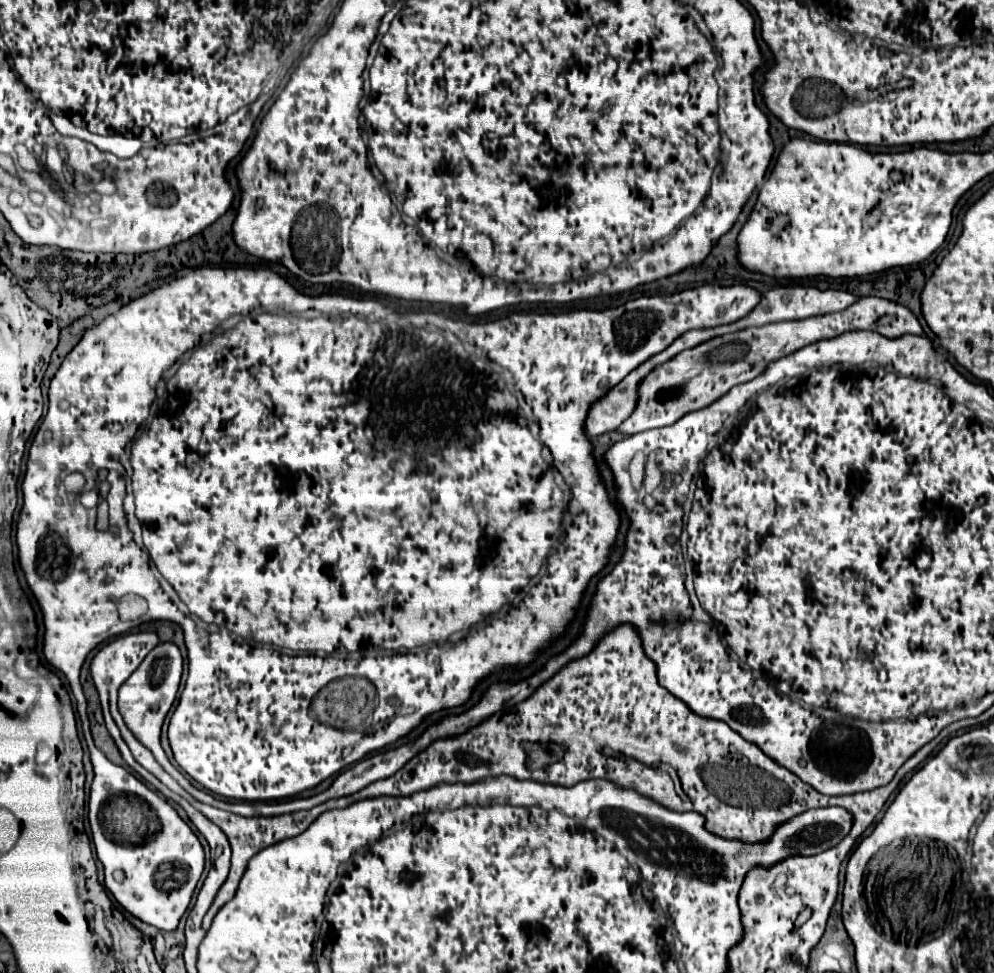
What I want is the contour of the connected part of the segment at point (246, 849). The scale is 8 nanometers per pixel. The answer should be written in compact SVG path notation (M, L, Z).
M190 794L186 796L186 800L188 800L196 810L200 810L202 814L206 814L216 826L220 826L220 828L226 832L226 836L228 836L228 840L230 840L230 846L232 846L232 868L230 868L228 880L222 884L222 888L218 890L218 894L216 894L216 898L214 898L210 910L206 912L204 922L202 922L202 930L208 930L208 928L210 928L212 918L216 916L216 912L234 896L234 890L238 888L238 882L240 882L240 878L242 878L242 874L244 874L244 870L246 870L246 864L248 864L248 860L250 860L254 854L258 854L262 848L272 846L272 844L276 844L276 842L280 842L280 840L298 836L298 834L304 832L322 812L332 810L332 808L344 808L344 806L350 804L350 796L344 796L344 798L338 798L338 800L328 800L328 802L324 802L324 804L318 804L316 808L310 808L310 810L300 810L300 812L296 812L296 814L282 814L282 816L272 816L272 818L268 818L268 816L252 816L252 818L246 818L246 816L238 816L238 814L232 814L232 812L218 810L218 808L214 808L214 806L196 802Z

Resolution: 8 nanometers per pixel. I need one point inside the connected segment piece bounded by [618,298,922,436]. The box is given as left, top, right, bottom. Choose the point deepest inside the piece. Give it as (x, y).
(695, 378)

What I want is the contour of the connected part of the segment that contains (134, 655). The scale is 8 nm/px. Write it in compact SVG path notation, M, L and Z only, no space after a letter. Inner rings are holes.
M134 632L134 634L126 634L120 636L116 640L112 640L110 644L102 646L98 650L98 654L94 656L92 664L90 664L90 672L92 672L92 680L96 684L96 690L100 694L100 698L104 700L104 704L108 702L110 705L110 713L114 719L114 708L118 710L118 690L120 684L124 680L130 678L130 674L142 664L142 660L146 658L146 654L158 646L158 636L154 632Z

